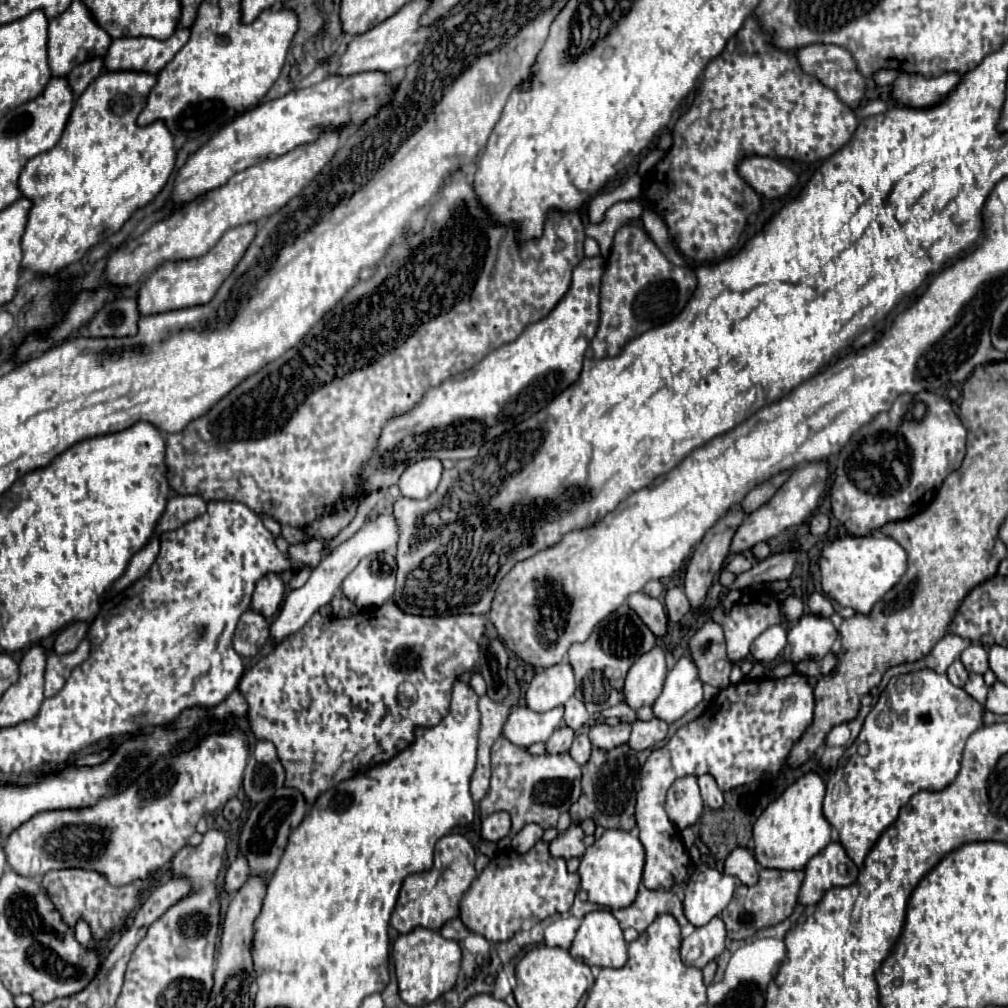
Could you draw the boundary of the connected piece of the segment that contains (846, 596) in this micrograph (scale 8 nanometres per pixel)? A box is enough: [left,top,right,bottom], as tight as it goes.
[818,529,906,613]

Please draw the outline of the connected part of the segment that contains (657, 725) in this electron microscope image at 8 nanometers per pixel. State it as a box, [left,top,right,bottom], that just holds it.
[628,717,668,751]

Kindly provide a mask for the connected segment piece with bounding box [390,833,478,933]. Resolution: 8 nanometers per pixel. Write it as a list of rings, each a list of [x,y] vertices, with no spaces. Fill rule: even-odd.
[[[450,833],[442,837],[436,843],[434,867],[430,871],[414,873],[404,879],[396,907],[392,911],[390,925],[400,933],[410,933],[416,927],[440,929],[446,921],[456,917],[462,895],[466,893],[466,889],[472,885],[472,881],[478,875],[474,869],[474,859],[476,859],[476,851],[466,837],[458,833]]]

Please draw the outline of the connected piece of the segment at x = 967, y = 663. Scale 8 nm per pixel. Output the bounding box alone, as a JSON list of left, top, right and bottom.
[960,645,988,675]

